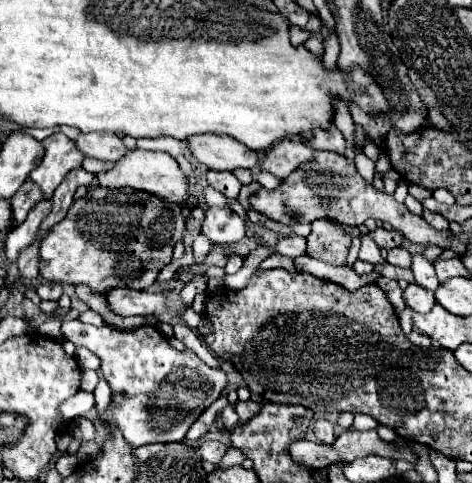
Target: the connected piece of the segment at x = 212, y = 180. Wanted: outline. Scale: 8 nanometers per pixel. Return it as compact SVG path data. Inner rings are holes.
M207 172L207 182L217 192L225 194L227 198L237 198L241 190L241 182L233 176L233 172Z

